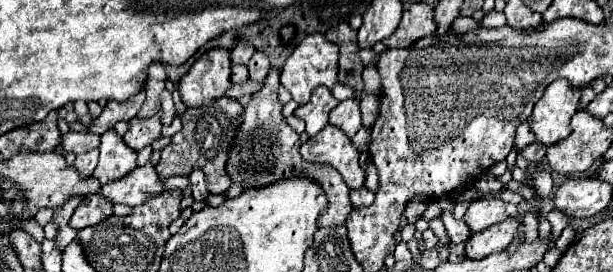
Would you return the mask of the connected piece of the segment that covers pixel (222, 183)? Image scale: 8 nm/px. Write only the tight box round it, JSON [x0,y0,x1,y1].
[156,97,244,195]

